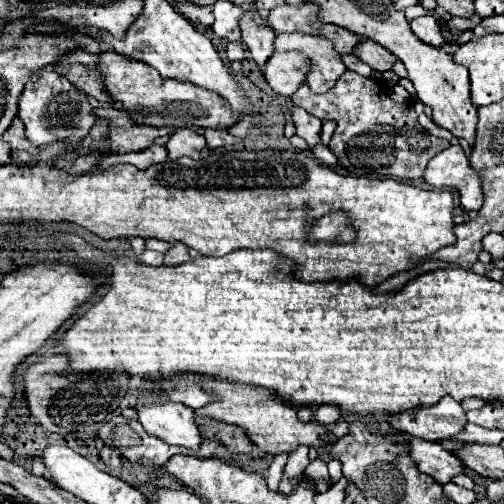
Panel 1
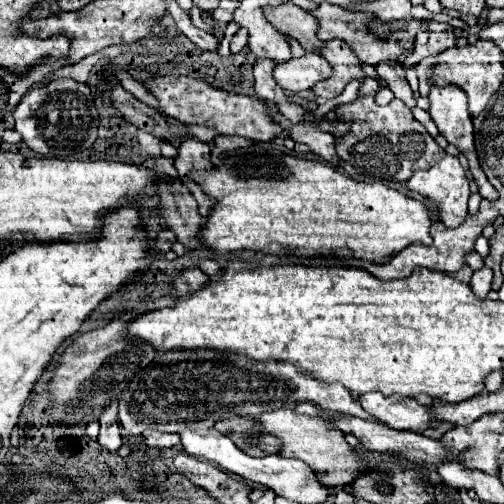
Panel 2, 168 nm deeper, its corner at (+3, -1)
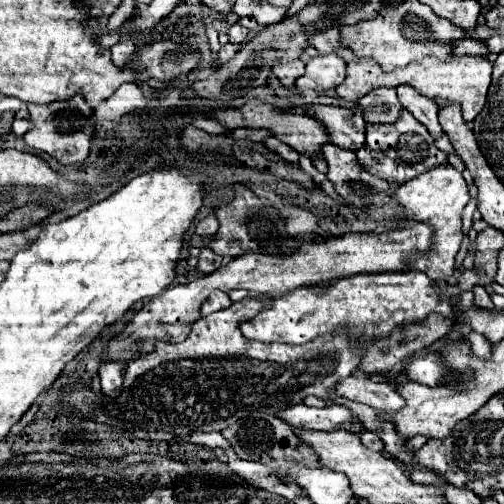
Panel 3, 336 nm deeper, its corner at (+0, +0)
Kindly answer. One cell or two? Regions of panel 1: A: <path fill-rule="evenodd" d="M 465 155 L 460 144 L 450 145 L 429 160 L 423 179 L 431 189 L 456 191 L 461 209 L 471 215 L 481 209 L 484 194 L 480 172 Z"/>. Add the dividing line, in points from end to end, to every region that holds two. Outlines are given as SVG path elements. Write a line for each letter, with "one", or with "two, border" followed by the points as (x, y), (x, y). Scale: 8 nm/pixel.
A: one

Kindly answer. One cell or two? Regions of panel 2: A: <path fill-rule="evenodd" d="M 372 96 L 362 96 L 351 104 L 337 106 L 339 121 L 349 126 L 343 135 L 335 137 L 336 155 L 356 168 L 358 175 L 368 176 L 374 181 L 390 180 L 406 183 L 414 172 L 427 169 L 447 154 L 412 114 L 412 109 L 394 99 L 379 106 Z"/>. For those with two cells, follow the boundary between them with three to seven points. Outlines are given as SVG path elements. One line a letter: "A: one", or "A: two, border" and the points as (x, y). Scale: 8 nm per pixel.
A: one

